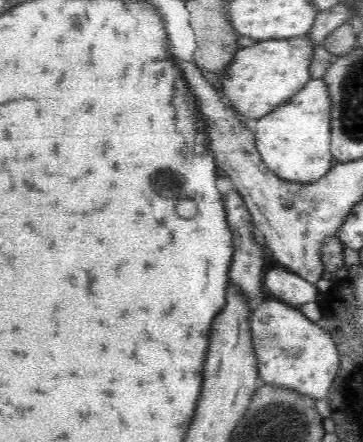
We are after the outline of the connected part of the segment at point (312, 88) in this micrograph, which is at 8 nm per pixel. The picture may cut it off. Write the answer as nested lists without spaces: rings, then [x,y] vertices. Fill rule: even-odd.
[[[311,79],[289,102],[257,120],[255,146],[265,166],[287,182],[317,182],[335,162],[331,154],[331,97],[327,83]]]

